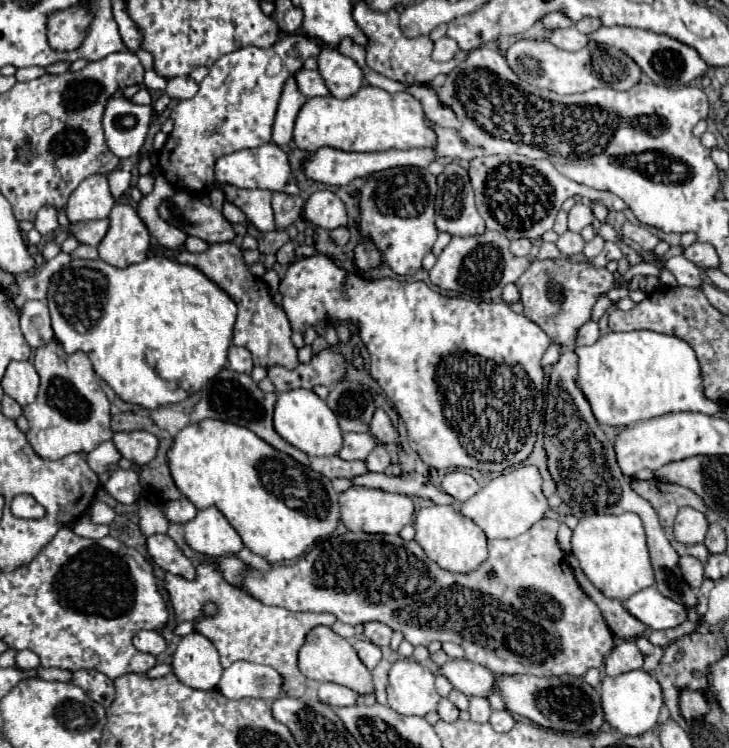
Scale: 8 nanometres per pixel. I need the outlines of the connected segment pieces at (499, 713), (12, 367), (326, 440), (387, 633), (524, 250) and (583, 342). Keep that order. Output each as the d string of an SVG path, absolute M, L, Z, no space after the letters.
M495 710L489 718L489 724L497 730L497 732L509 732L515 724L513 716L507 712L507 710Z
M11 362L1 380L1 388L7 396L17 400L21 406L31 404L37 398L39 376L31 362Z
M289 390L277 394L273 426L281 438L309 456L331 456L341 448L341 428L331 408L313 390Z
M365 622L363 624L363 634L377 646L389 646L389 640L391 640L391 634L393 630L381 622Z
M519 238L511 242L511 252L515 256L529 256L529 250L531 250L531 242L527 238Z
M585 322L579 330L577 330L577 338L575 338L575 344L577 346L587 346L587 344L595 344L599 340L601 332L599 332L599 326L597 322Z

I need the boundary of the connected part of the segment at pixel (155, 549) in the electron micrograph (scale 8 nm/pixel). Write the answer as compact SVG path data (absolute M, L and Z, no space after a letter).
M149 536L147 550L157 566L165 572L181 576L185 580L195 580L195 564L177 548L169 536Z

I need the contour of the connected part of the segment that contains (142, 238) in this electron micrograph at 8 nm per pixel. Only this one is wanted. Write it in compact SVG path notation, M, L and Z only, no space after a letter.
M115 204L111 214L109 214L109 230L97 246L99 258L103 262L115 266L115 268L127 268L131 264L137 264L137 262L145 260L149 240L151 240L149 230L145 228L141 218L137 216L137 210L133 206L127 206L127 204Z

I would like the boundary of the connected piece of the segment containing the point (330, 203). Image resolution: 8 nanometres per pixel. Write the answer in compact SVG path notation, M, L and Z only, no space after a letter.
M317 190L315 194L311 194L303 206L303 214L315 226L327 230L347 226L345 204L331 190Z

